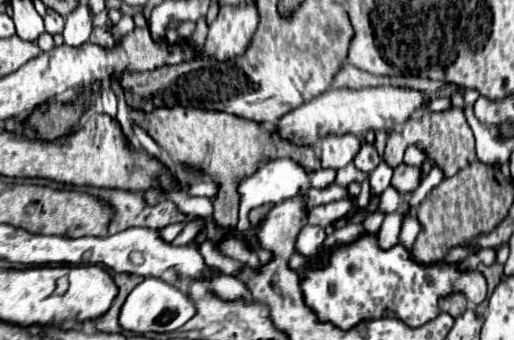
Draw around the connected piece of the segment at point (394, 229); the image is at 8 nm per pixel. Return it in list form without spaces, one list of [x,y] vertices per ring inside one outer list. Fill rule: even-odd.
[[[408,193],[408,197],[404,197],[404,199],[402,199],[400,207],[398,207],[392,215],[388,215],[388,217],[386,217],[384,225],[382,225],[382,227],[380,227],[380,231],[378,231],[378,235],[380,235],[378,243],[380,243],[380,247],[382,247],[382,249],[388,249],[388,247],[392,247],[392,245],[398,241],[402,221],[404,221],[404,217],[408,215],[410,207],[412,207],[412,193]]]

